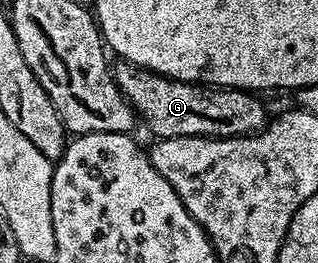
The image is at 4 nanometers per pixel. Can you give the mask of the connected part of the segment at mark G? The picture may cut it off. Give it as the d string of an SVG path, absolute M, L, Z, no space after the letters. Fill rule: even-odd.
M124 61L114 62L111 70L117 87L125 94L125 100L133 107L140 122L145 122L154 131L157 139L188 135L230 139L240 135L255 135L267 126L265 107L254 92L184 83Z

